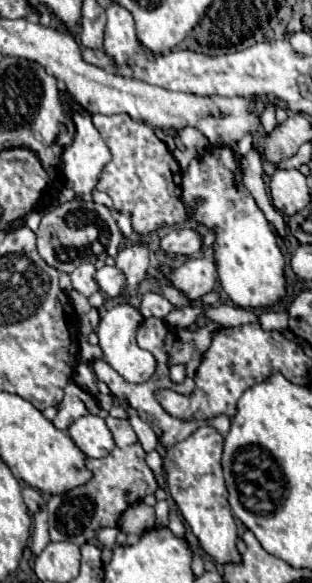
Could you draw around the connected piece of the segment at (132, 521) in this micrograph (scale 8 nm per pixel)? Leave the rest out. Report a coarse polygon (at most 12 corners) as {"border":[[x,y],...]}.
{"border":[[133,503],[117,525],[123,533],[145,533],[155,527],[155,511]]}

